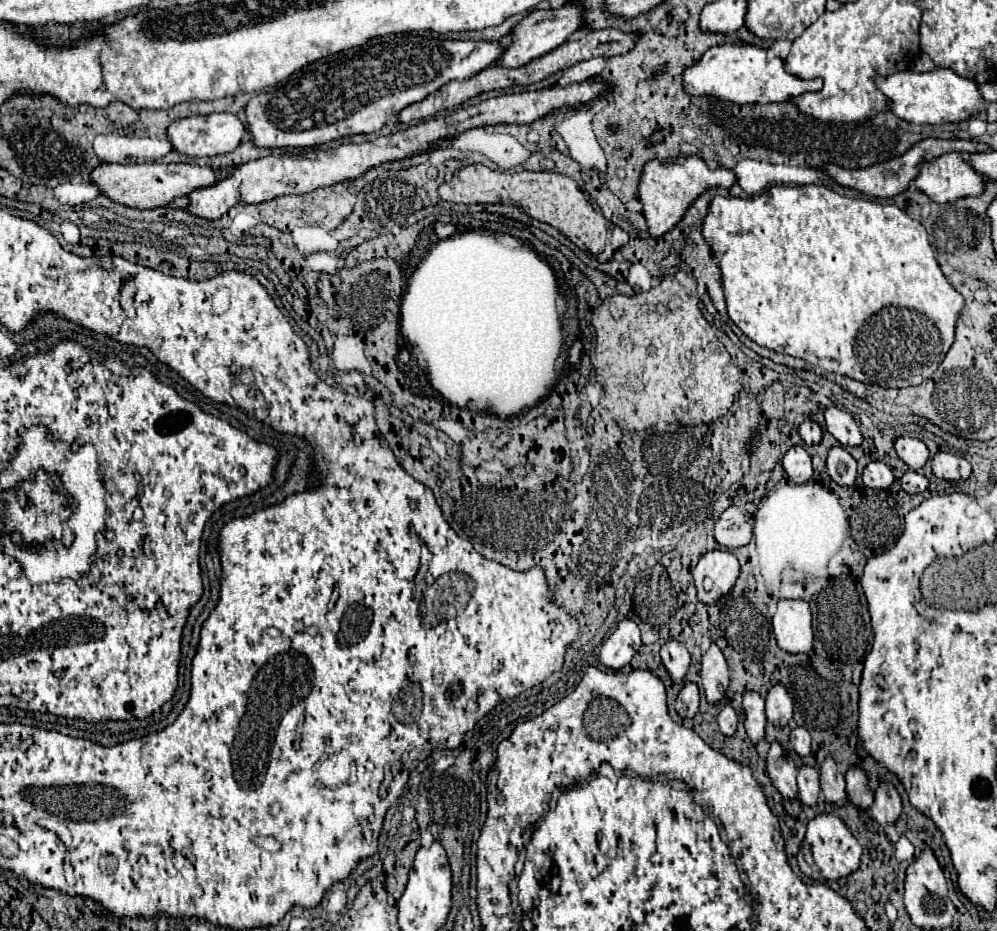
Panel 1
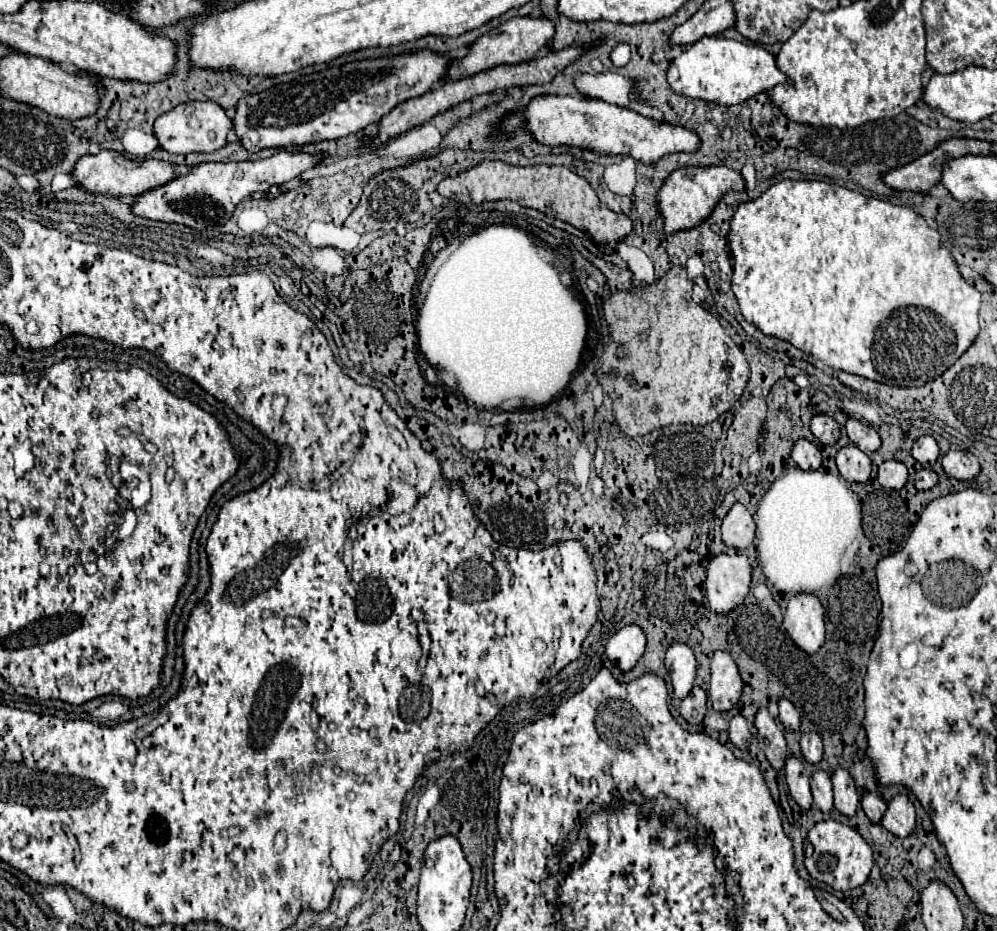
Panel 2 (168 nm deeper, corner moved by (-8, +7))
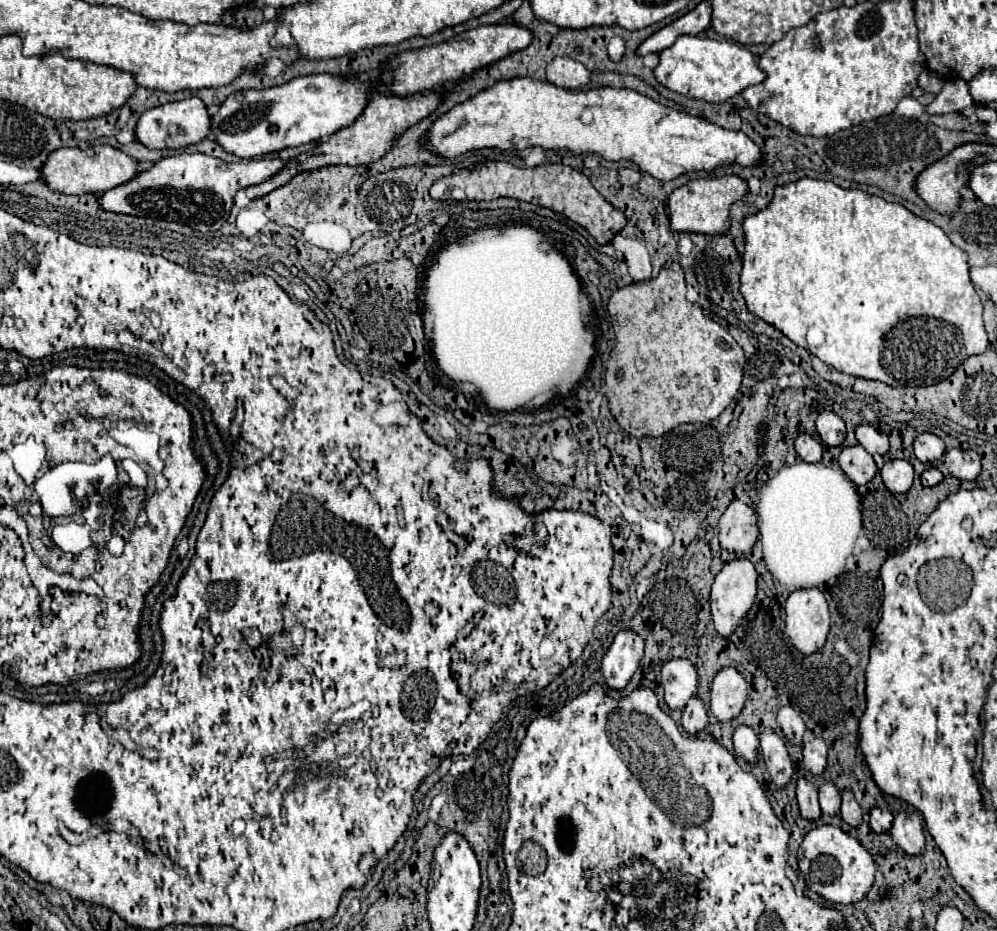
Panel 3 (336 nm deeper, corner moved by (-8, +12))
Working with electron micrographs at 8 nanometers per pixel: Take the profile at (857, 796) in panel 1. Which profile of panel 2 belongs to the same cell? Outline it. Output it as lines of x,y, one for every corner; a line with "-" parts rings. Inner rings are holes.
861,791
861,805
863,805
863,811
867,813
867,817
873,821
873,823
879,823
885,809
887,809
887,803
883,799
879,799
877,793
871,793
871,791

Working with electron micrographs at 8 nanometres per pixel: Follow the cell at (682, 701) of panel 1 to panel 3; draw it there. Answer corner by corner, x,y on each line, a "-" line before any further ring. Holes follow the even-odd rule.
693,696
693,698
687,702
687,706
683,708
681,724
683,724
685,732
689,732
691,736
695,736
697,732
705,730
705,726
707,726
707,710
705,710
703,702
701,702
697,696

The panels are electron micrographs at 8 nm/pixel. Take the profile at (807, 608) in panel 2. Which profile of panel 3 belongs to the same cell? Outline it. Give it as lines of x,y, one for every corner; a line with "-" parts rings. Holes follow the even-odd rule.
803,588
785,602
785,634
801,654
813,654
825,646
829,634
829,604
819,588

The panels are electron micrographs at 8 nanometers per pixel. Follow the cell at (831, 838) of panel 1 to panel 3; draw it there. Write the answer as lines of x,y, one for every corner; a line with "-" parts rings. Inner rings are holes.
817,826
801,842
797,852
799,870
805,874
805,882
811,892
819,894
827,902
855,904
865,898
875,880
875,862
871,854
859,844
857,838
845,834
835,826

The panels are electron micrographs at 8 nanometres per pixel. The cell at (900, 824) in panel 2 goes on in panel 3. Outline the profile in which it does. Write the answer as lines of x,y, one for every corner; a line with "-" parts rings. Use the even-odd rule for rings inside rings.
899,812
895,816
895,820
893,820
891,836
893,836
895,844
901,850
905,850
909,856
917,856
925,848
925,836
923,836
921,818
915,816
915,814

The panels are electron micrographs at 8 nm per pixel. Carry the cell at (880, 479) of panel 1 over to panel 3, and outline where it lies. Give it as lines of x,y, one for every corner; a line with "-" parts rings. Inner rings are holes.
889,460
881,468
881,476
883,476
883,484
887,486
889,492
905,494
913,484
915,472
907,460

